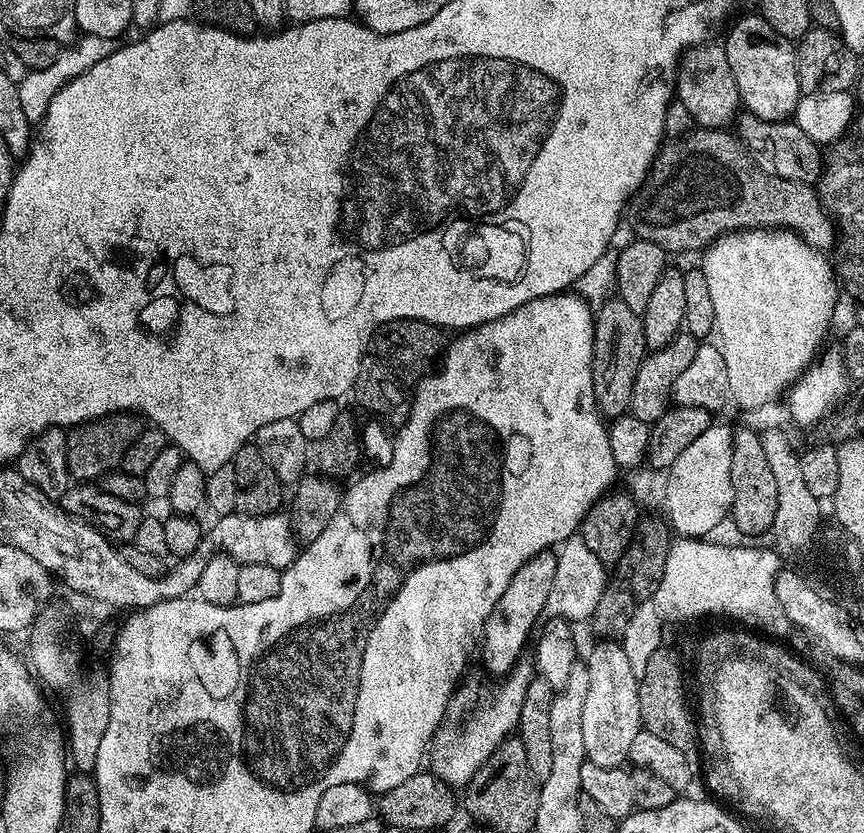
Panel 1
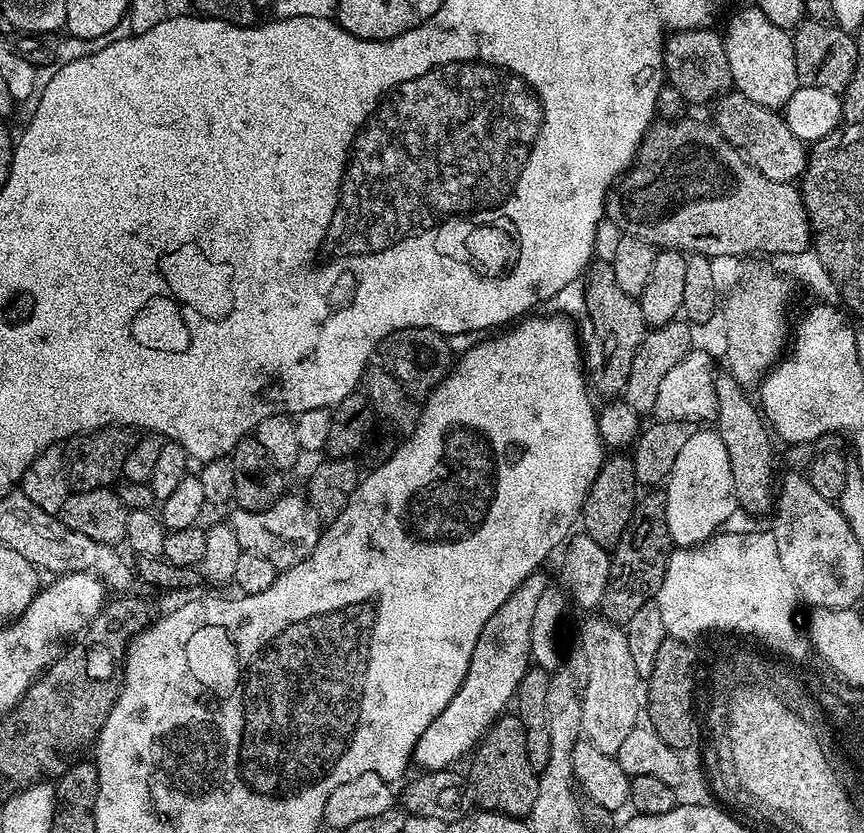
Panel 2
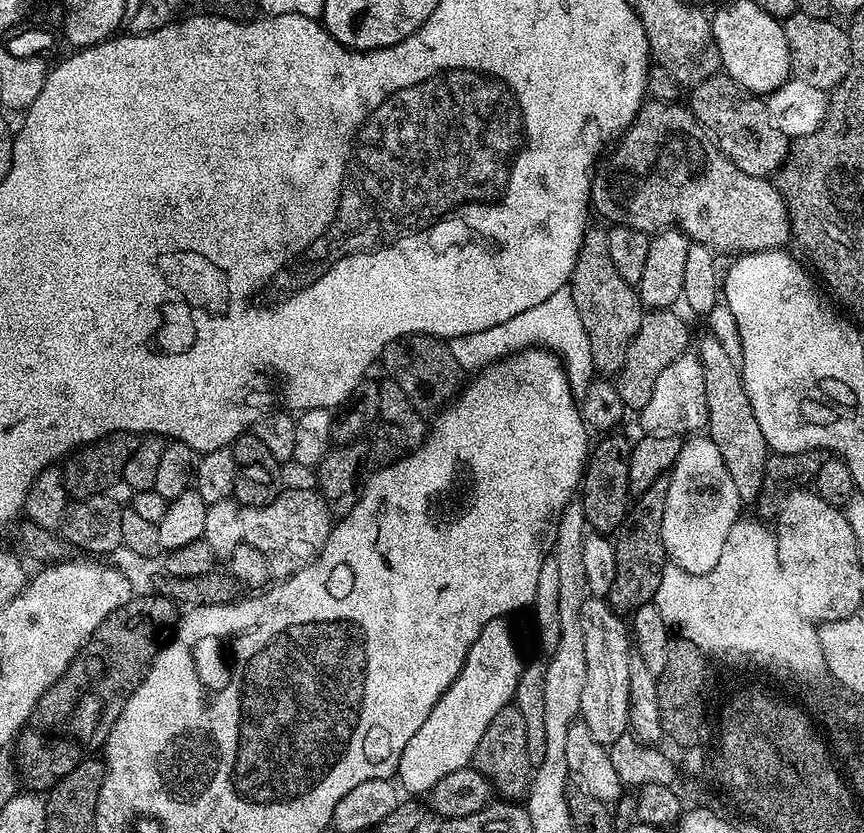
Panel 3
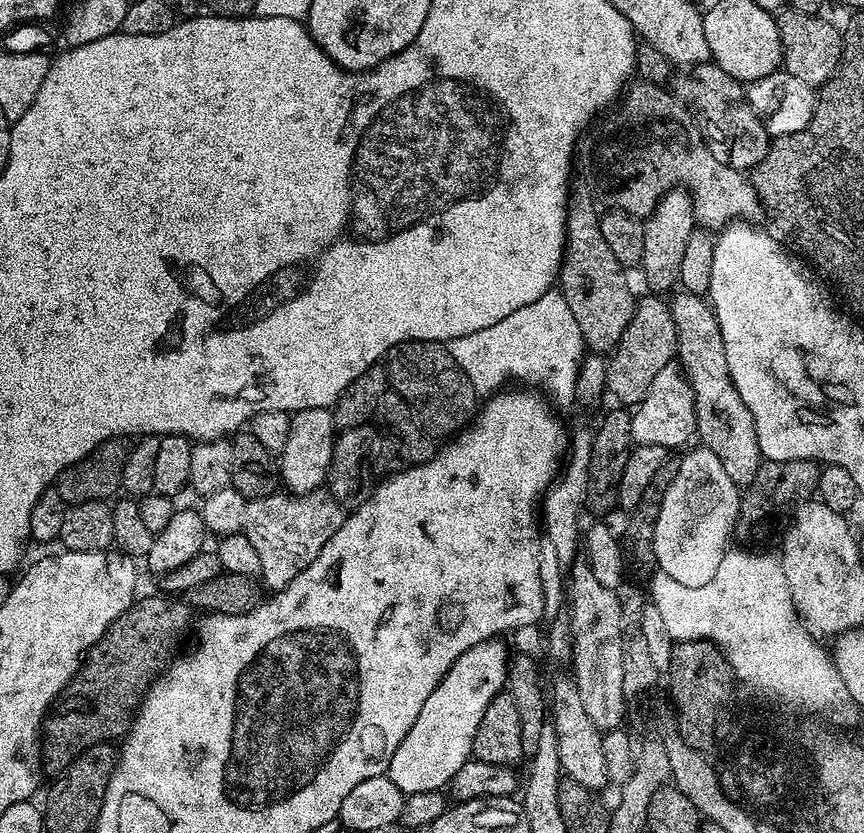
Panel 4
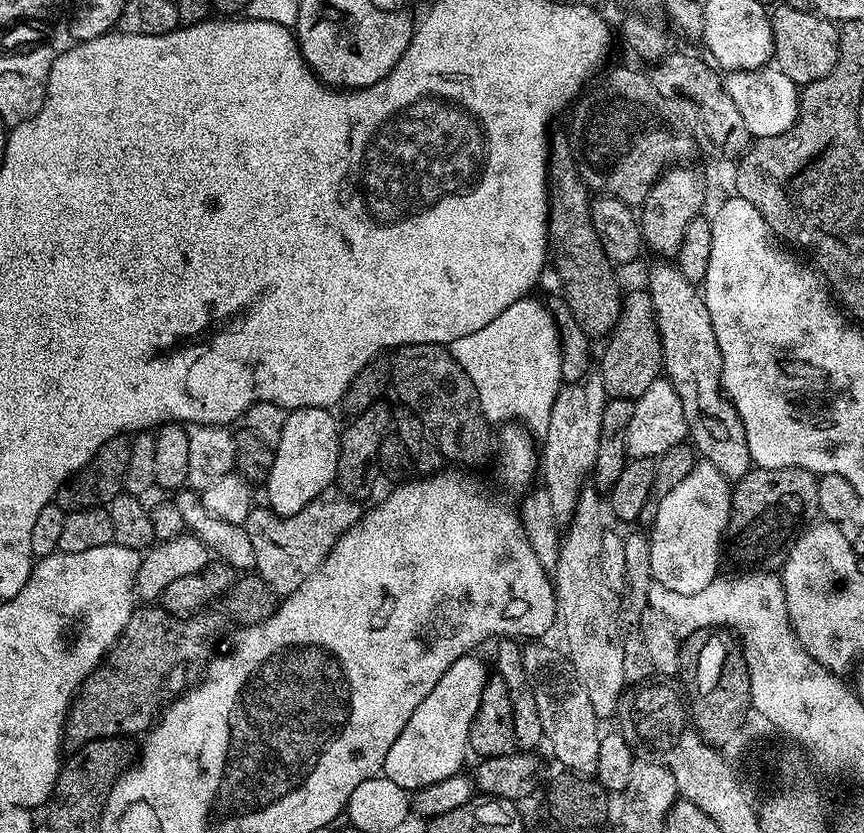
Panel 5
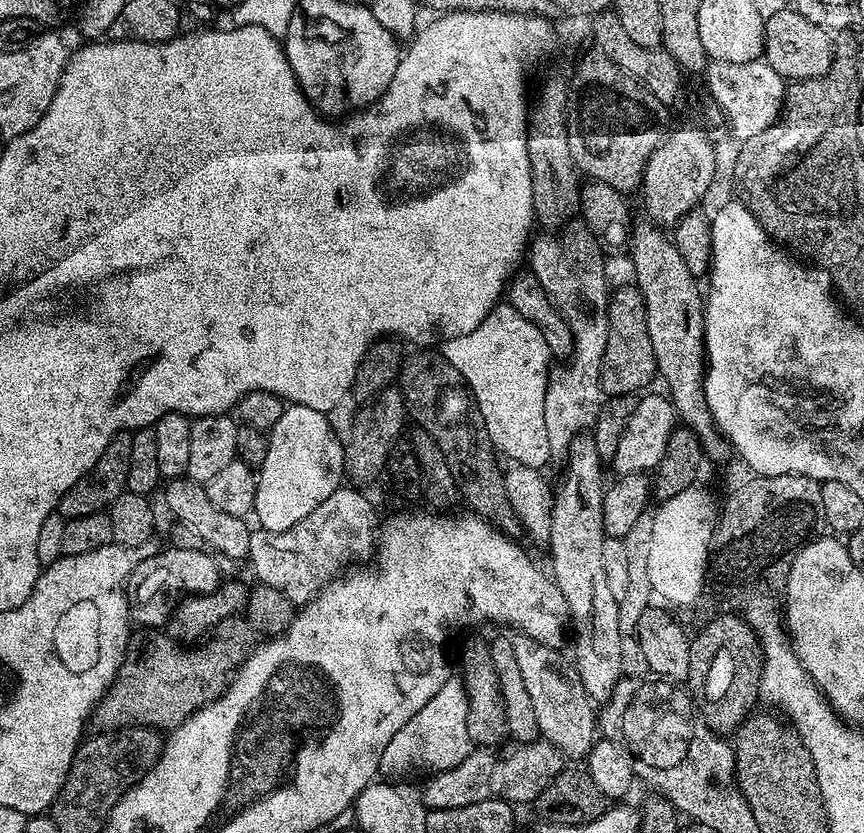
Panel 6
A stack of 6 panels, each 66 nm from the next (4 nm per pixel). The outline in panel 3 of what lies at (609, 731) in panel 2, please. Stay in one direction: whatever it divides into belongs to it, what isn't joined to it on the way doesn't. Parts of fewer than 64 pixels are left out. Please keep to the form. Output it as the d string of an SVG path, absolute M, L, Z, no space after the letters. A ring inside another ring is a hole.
M592 594L582 602L582 618L580 625L584 633L582 643L586 650L586 687L582 689L580 695L580 714L579 719L586 726L590 726L590 732L598 742L605 746L610 746L622 734L629 731L628 715L630 714L630 660L633 653L630 651L630 628L627 623L622 621L621 613L615 612L607 599L599 595Z

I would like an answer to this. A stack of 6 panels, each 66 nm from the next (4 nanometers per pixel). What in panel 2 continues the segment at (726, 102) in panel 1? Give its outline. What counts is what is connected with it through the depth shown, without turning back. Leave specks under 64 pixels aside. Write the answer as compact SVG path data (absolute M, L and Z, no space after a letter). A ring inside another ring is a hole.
M711 27L686 28L676 30L665 39L664 42L664 75L667 83L678 88L682 98L687 100L689 105L704 104L715 101L717 98L729 91L732 84L732 75L730 74L730 62L726 62L726 50L724 49L724 38L719 31L711 32Z

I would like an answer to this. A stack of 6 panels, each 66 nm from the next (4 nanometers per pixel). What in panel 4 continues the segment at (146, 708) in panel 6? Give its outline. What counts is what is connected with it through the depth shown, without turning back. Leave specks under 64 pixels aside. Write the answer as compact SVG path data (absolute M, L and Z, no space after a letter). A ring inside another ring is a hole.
M141 595L138 602L133 602L113 622L112 627L106 630L106 634L102 634L100 641L88 649L79 672L68 683L66 691L57 699L42 725L42 768L45 773L59 774L67 764L74 762L74 758L78 758L78 754L82 754L90 746L115 741L115 736L116 739L123 737L140 701L144 699L145 692L169 663L168 651L171 650L172 643L188 628L189 609L184 609L179 604L179 599L159 595Z

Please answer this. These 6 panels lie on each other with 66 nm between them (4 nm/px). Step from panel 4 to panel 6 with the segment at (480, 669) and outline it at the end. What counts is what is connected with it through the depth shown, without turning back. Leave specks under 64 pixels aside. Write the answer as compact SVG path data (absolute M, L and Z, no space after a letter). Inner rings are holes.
M449 678L442 690L438 690L438 694L434 694L434 698L430 698L430 702L426 702L426 706L422 706L422 710L418 710L418 714L414 714L414 718L410 718L398 734L394 734L394 738L390 738L386 750L382 750L380 772L392 778L390 776L400 776L411 768L421 768L424 774L435 774L458 766L458 762L462 762L470 751L467 713L468 695L463 679Z

